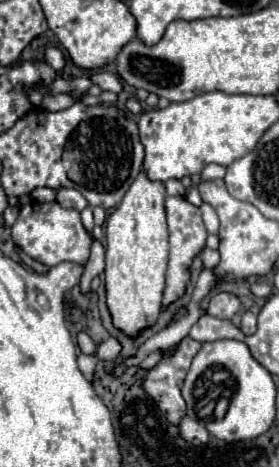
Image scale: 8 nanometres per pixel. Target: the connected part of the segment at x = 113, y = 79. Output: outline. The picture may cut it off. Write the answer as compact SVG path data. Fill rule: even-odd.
M96 72L96 74L90 74L92 82L98 84L102 90L110 90L110 92L116 92L120 94L122 92L122 80L116 76L116 74L110 74L110 72Z

